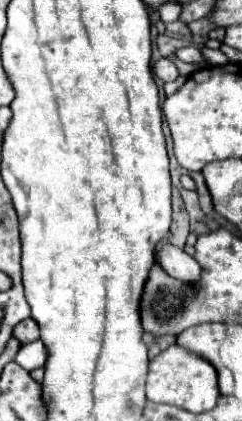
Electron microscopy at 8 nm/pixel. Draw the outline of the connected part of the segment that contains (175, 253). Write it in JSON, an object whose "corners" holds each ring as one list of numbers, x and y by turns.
{"corners":[[165,244,159,252,155,252,159,264,167,270,167,274,179,278,179,280,185,280,185,282,191,282,191,284,197,284,199,282,199,274,201,274,201,268,199,264,193,260,193,256,189,256,185,250,173,246,173,244]]}

